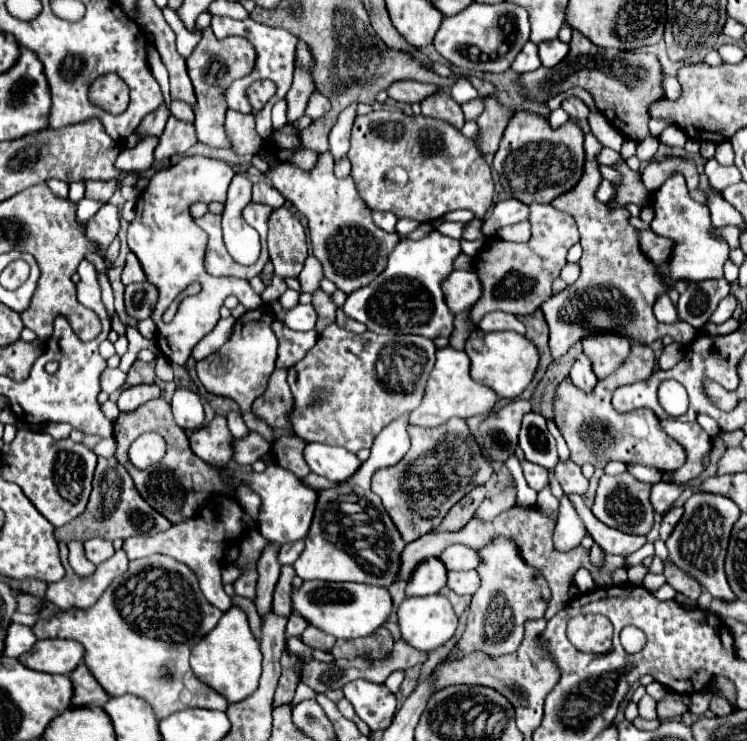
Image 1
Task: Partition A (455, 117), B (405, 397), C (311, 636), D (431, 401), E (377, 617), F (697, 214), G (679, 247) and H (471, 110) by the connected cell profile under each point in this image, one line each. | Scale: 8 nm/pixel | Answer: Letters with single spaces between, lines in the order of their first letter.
A
B
C
D
E
F G
H

